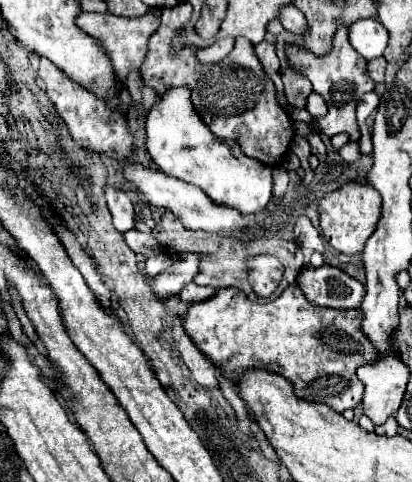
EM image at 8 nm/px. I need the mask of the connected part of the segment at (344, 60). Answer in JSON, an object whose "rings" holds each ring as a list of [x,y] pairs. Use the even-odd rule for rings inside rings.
{"rings":[[[346,26],[338,28],[338,32],[332,38],[332,50],[322,58],[316,58],[308,48],[292,44],[292,42],[286,44],[286,58],[288,58],[290,68],[296,74],[306,76],[312,82],[314,92],[322,94],[324,100],[328,102],[328,114],[324,118],[314,120],[310,124],[310,128],[316,132],[322,130],[328,136],[346,132],[346,134],[350,134],[350,140],[358,140],[360,132],[358,132],[358,124],[356,124],[356,102],[358,102],[358,98],[362,98],[362,94],[366,94],[374,88],[374,82],[370,80],[370,76],[366,72],[366,60],[362,56],[358,56],[354,52],[354,48],[348,44],[348,28]]]}

